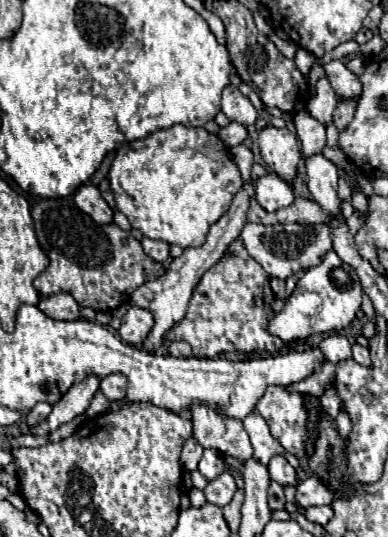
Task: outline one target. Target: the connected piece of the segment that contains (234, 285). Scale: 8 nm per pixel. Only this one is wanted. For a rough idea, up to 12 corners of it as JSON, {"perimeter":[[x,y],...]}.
{"perimeter":[[236,239],[164,339],[280,351],[270,275]]}

